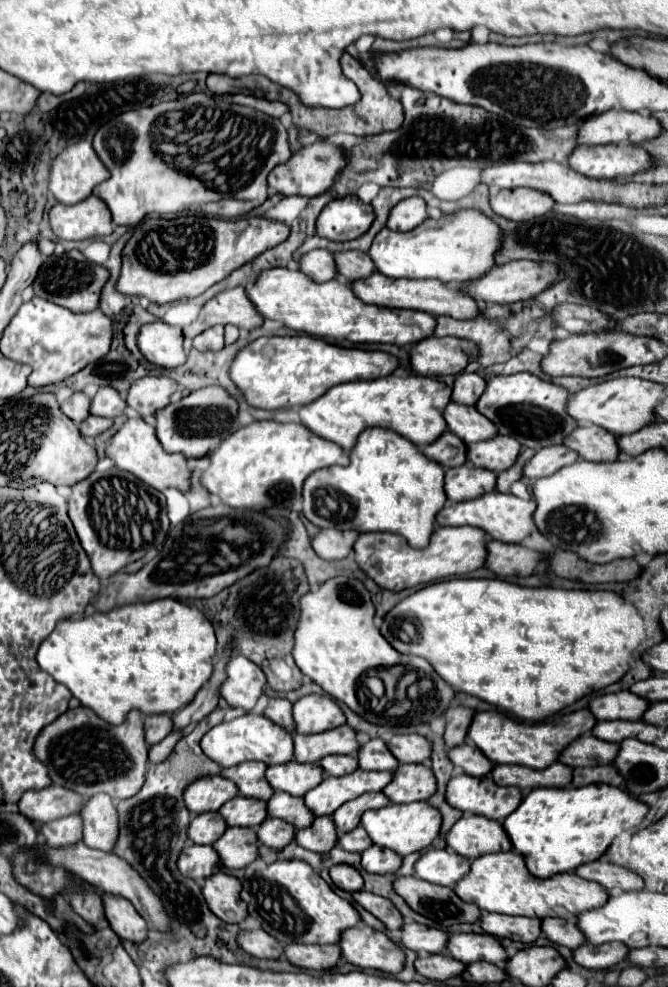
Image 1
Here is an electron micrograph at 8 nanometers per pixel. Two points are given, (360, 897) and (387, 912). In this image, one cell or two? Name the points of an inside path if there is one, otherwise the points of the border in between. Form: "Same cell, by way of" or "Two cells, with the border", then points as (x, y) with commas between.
Same cell, by way of (374, 908)

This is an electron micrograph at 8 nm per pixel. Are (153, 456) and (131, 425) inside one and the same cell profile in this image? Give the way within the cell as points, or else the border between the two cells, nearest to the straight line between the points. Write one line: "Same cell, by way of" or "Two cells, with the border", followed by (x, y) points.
Same cell, by way of (138, 437)

